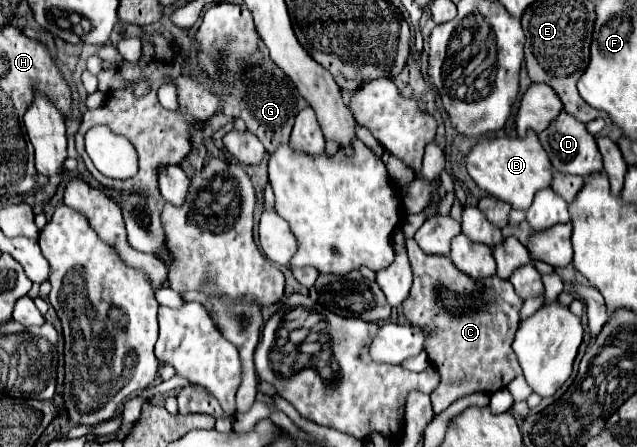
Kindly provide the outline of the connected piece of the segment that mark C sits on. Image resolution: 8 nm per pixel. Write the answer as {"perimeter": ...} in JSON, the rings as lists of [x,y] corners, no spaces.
{"perimeter":[[[414,239],[406,241],[406,249],[414,285],[404,301],[404,317],[410,325],[422,327],[428,333],[424,349],[440,375],[440,383],[432,391],[434,413],[442,413],[454,401],[478,391],[496,393],[514,377],[522,375],[510,345],[520,323],[524,301],[512,283],[496,275],[490,279],[470,279],[448,257],[422,253]]]}

